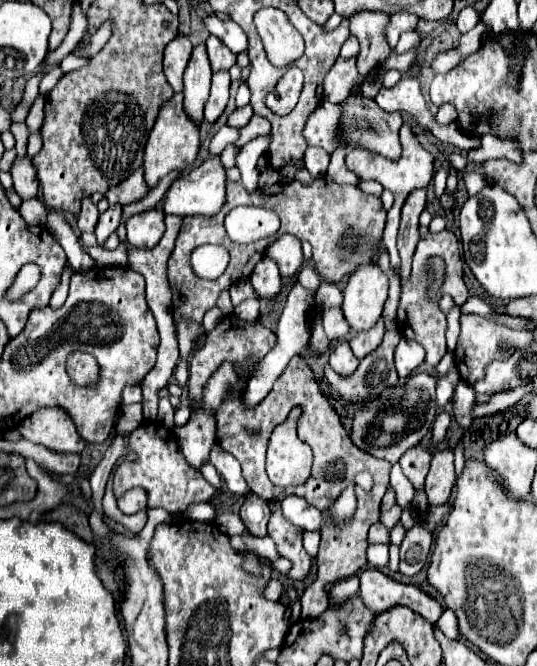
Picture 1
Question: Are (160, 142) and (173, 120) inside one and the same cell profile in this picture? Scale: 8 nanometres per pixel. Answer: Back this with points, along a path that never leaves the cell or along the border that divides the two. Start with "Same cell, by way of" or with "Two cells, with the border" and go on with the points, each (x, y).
Same cell, by way of (171, 132)

